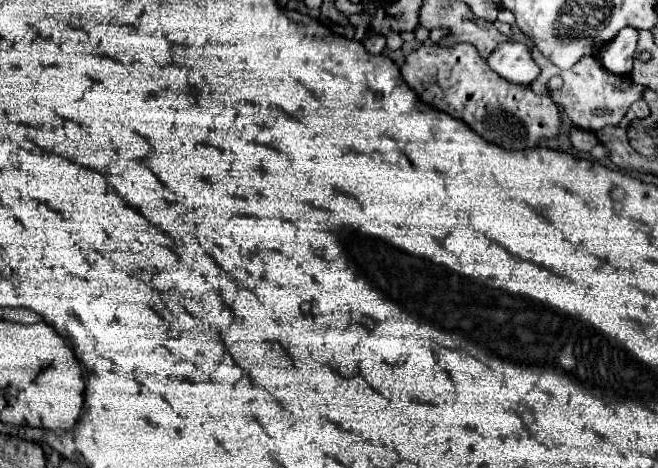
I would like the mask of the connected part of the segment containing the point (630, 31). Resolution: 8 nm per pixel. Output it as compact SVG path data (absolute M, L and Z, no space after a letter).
M627 27L627 29L619 31L619 35L601 49L599 61L603 63L603 67L607 67L607 71L611 71L615 75L631 73L633 53L637 47L637 33L639 31L635 27Z

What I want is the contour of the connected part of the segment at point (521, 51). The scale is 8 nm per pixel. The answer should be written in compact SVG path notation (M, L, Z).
M507 41L495 47L487 59L489 67L503 79L515 85L529 85L539 77L539 67L531 59L531 51L523 43Z

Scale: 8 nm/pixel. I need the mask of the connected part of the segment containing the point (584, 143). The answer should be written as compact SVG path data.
M573 129L571 131L571 143L579 151L591 151L599 141L597 141L595 133L587 133L583 129Z

